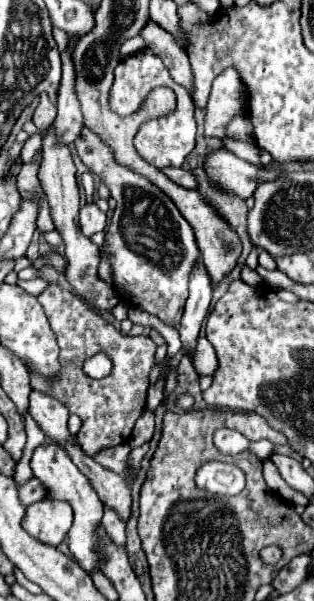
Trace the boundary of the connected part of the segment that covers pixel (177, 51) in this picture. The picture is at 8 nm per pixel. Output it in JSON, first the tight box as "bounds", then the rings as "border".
{"bounds":[140,20,192,90],"border":[[[150,20],[142,28],[140,36],[146,42],[146,46],[152,48],[152,52],[164,60],[174,82],[178,82],[186,90],[192,90],[192,72],[190,72],[188,56],[180,48],[180,44],[176,44],[176,40],[172,40],[172,34],[164,32],[164,28],[160,28],[158,24],[152,24],[152,20]]]}

